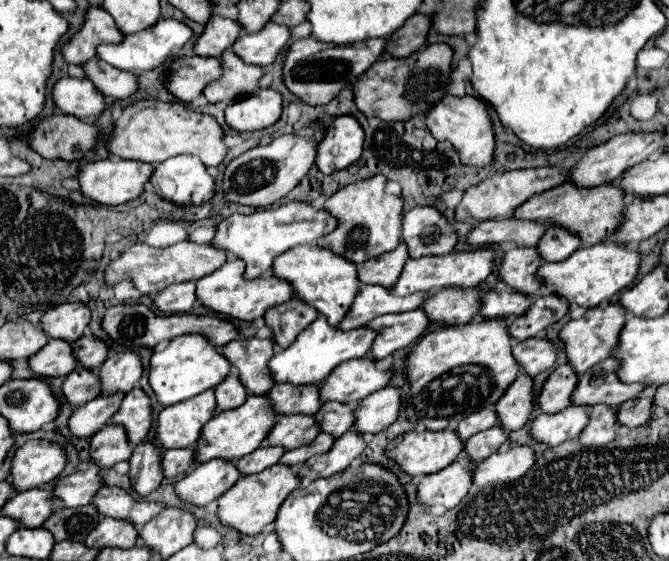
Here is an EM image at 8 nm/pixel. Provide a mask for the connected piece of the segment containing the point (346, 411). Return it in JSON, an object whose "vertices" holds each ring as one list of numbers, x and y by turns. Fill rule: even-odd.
{"vertices":[[325,402,321,406,321,410,315,414,317,422,321,424,323,432,329,432,333,436,341,436,347,430,355,428,355,408,349,404,341,404,341,402]]}

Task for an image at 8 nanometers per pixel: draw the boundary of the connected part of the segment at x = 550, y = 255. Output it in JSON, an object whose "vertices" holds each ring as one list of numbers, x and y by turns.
{"vertices":[[553,226,543,234,537,248,541,250,543,260,557,262,557,260,565,260,567,256,571,256,579,248,579,242,581,242,579,234,563,226]]}

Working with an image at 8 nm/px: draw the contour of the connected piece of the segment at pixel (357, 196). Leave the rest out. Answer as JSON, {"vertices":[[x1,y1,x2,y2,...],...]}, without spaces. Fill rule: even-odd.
{"vertices":[[373,176,369,180,349,184,335,192,325,202,325,210,339,218,339,226,331,234,321,238,317,244,339,252,339,256,345,256,347,260,355,260,355,264,397,248,401,244,403,230,403,198,387,194,385,184,385,176]]}

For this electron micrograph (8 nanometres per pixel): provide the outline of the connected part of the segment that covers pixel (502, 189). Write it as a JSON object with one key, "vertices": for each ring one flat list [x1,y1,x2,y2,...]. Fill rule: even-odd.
{"vertices":[[547,166,547,168,531,168,531,170,511,170,511,172,503,172,503,174,489,176,479,186,471,186,463,194,463,200,457,206,455,216,457,216,457,220,466,222,473,227,477,226,478,222,483,222,483,220,513,218,515,210,525,200,529,200,531,196,541,194,541,192,545,192,549,188,559,186,559,184,565,184,569,180,569,172,571,172,569,168,553,168,553,166],[466,208,469,210,469,213]]}

